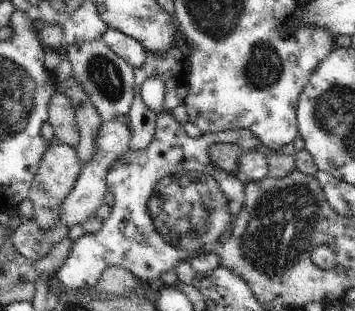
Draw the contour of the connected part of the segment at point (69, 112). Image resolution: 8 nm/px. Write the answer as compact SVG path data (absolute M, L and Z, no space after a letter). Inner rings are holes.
M56 90L49 101L48 122L52 124L56 141L76 147L80 134L75 109L70 98Z

